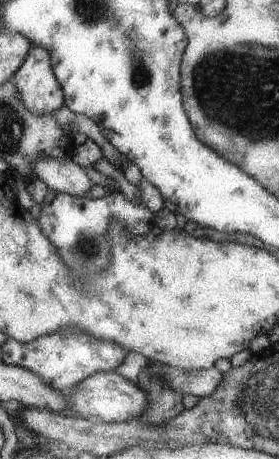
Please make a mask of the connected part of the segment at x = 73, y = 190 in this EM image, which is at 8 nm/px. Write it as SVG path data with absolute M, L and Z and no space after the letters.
M40 157L32 165L30 176L43 180L49 189L76 197L86 197L94 186L85 169L71 159L60 161L51 157Z

